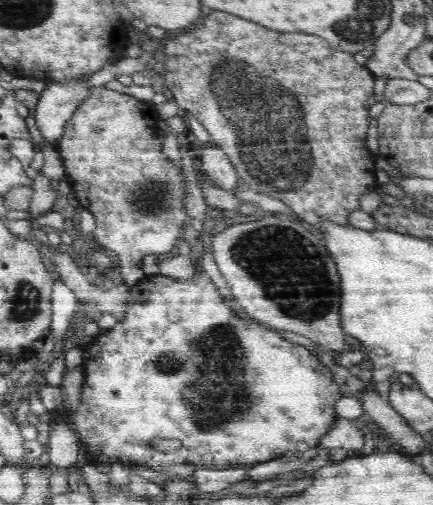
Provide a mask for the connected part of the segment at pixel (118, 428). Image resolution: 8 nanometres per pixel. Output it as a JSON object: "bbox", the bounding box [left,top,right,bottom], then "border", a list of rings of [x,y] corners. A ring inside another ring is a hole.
{"bbox":[59,266,342,478],"border":[[[197,266],[197,274],[193,278],[187,278],[187,280],[173,280],[173,278],[165,278],[163,275],[147,275],[143,280],[138,280],[139,282],[135,286],[129,286],[131,294],[127,297],[127,310],[125,310],[123,322],[117,322],[117,326],[111,332],[101,334],[97,338],[97,342],[93,342],[91,348],[85,350],[85,372],[87,372],[85,380],[87,382],[85,382],[85,388],[83,388],[79,412],[75,416],[61,414],[59,418],[63,418],[65,423],[76,434],[79,434],[79,438],[87,446],[93,460],[97,458],[99,462],[103,462],[103,460],[109,460],[109,458],[125,456],[127,460],[139,466],[149,466],[152,471],[177,474],[177,476],[185,478],[190,474],[193,475],[197,468],[251,468],[257,463],[279,458],[284,452],[304,451],[308,448],[317,447],[320,444],[321,437],[333,428],[332,424],[338,418],[334,408],[342,394],[339,385],[333,380],[329,368],[325,367],[315,356],[315,353],[309,351],[306,347],[290,342],[280,333],[271,332],[271,329],[263,330],[261,324],[247,324],[247,328],[237,326],[237,322],[233,322],[233,318],[237,318],[235,310],[225,302],[225,298],[221,298],[217,286],[211,282],[211,278],[205,274],[205,271],[199,270],[199,268],[201,267]],[[225,372],[245,372],[243,386],[239,386],[235,380],[225,382]],[[195,390],[201,390],[201,394],[205,398],[193,398]],[[237,392],[243,392],[247,398],[239,398]],[[158,437],[167,440],[179,439],[182,445],[179,450],[163,453],[151,445],[151,440]]]}

